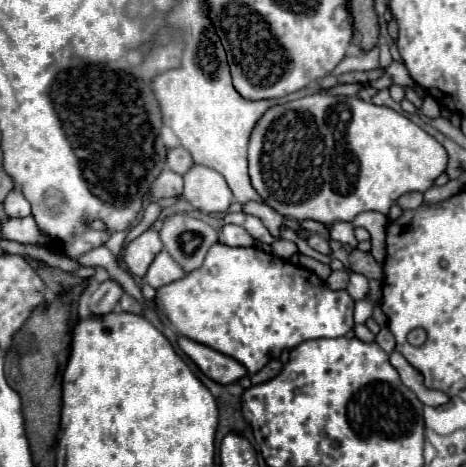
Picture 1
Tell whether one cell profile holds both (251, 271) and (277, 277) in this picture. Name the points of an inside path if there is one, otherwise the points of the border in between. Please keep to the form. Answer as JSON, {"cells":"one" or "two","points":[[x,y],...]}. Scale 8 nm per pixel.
{"cells":"one","points":[[272,282]]}

